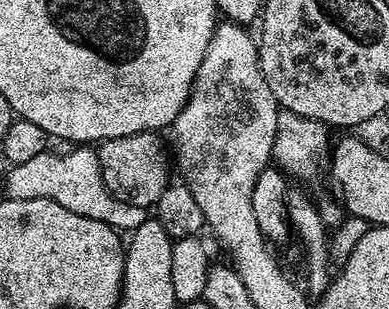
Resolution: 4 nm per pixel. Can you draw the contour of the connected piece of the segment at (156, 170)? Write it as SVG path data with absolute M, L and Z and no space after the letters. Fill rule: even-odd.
M142 131L125 137L104 139L98 144L96 155L106 189L115 199L149 209L159 202L161 193L169 186L171 159L156 132Z

